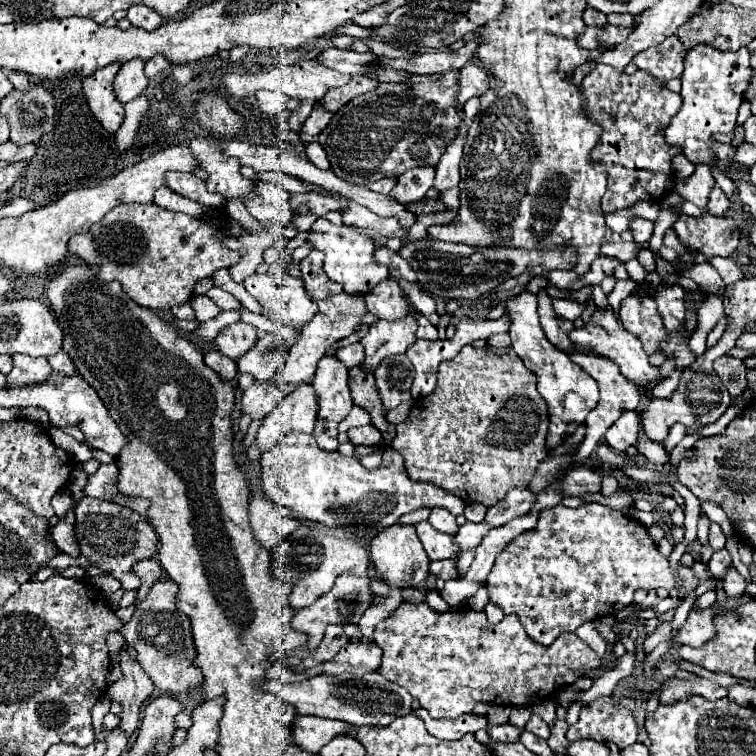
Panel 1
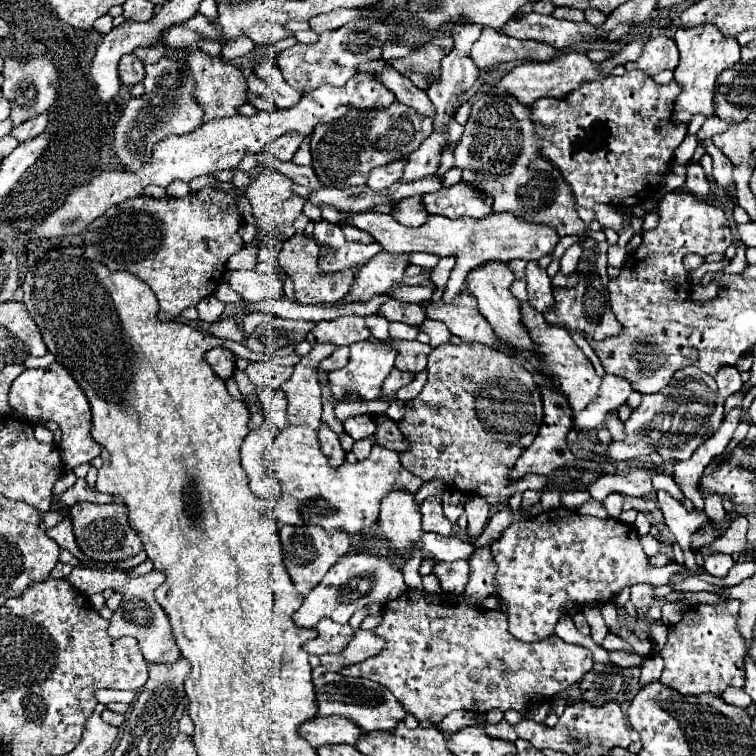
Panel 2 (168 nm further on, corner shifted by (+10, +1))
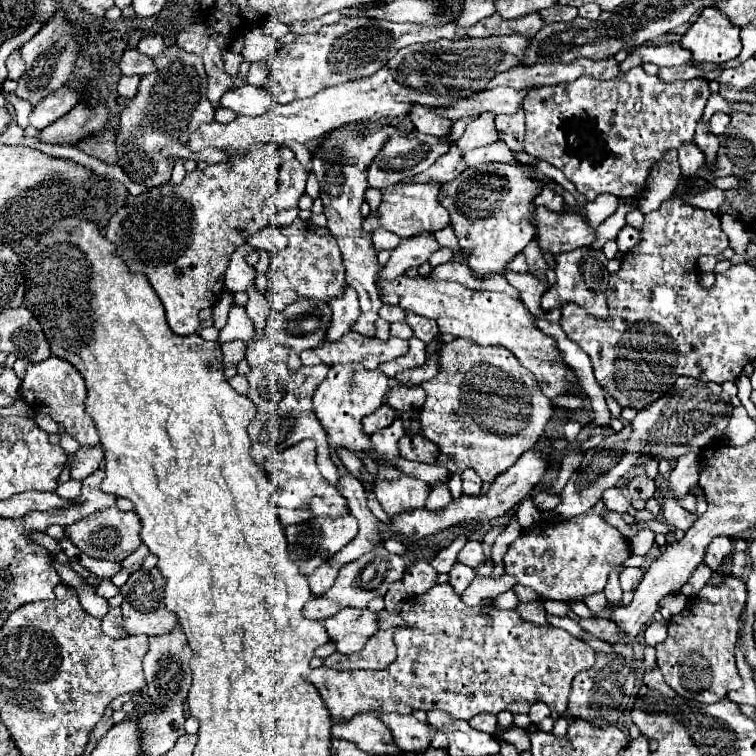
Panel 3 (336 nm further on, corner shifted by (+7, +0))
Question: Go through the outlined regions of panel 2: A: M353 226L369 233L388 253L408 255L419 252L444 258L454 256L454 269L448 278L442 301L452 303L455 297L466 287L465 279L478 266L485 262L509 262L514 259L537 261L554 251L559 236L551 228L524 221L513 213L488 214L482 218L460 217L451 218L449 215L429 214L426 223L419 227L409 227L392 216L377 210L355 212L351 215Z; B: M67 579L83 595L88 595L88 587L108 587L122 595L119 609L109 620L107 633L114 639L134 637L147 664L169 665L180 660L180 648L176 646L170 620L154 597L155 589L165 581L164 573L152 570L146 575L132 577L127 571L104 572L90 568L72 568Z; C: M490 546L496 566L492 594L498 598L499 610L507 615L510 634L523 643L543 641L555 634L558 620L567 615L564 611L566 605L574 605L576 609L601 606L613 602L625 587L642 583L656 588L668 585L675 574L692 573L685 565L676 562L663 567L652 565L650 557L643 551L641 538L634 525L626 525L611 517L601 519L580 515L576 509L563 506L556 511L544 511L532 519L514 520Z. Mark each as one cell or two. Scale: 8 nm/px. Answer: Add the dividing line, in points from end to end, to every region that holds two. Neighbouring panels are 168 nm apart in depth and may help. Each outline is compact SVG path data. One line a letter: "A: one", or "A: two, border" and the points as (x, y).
A: one
B: one
C: one

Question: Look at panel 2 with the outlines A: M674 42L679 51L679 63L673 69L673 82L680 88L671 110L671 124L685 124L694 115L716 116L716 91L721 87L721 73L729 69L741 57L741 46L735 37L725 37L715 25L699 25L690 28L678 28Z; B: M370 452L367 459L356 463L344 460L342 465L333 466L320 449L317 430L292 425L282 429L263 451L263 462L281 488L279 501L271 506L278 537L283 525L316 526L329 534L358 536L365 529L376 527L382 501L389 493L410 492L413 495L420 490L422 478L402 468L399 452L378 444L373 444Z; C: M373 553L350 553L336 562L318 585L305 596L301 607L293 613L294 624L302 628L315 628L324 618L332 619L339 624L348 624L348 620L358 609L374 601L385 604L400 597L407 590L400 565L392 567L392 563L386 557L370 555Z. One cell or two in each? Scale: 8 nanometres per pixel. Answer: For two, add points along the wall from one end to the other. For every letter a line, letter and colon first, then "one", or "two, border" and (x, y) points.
A: one
B: one
C: one

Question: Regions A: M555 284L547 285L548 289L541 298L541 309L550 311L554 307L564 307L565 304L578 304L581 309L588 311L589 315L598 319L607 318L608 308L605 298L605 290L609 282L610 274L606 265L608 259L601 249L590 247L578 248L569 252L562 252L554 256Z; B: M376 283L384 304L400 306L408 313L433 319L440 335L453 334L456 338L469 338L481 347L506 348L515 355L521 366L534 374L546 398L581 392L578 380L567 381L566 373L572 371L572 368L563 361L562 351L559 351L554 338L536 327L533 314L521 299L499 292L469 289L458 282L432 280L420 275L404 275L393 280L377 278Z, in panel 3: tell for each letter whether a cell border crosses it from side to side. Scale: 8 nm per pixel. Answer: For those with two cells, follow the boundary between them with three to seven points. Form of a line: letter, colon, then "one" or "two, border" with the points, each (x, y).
A: one
B: one

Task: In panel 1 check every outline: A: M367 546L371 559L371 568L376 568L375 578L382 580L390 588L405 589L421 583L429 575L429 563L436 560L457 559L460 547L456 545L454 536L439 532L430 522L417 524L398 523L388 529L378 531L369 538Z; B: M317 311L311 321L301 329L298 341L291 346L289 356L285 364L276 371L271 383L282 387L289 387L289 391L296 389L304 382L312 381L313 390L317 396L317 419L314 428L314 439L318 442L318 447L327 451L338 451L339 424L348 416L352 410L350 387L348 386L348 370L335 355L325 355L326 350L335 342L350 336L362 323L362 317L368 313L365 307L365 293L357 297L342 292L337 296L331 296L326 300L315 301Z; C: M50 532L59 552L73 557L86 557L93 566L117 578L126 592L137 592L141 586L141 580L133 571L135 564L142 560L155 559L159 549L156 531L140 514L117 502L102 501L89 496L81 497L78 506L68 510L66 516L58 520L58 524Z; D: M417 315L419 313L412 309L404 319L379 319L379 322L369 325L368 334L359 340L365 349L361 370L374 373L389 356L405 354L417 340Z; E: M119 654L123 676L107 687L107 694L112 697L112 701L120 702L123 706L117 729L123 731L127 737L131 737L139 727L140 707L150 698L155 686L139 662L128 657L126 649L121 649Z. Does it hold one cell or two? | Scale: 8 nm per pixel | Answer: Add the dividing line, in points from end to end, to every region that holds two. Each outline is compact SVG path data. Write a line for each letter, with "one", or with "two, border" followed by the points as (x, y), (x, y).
A: two, border (415, 524), (417, 537), (430, 561)
B: two, border (324, 354), (316, 363), (312, 381)
C: two, border (74, 508), (73, 530), (81, 554)
D: one
E: one

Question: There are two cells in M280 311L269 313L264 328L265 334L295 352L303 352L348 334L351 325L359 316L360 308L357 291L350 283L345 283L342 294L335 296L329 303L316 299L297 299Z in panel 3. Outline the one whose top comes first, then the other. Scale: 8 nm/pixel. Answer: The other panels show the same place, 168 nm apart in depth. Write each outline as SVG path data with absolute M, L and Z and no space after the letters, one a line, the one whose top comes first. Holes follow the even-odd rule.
M345 283L342 294L329 301L329 306L332 311L332 321L324 342L333 342L350 332L351 325L360 313L357 291L350 283Z
M297 299L281 312L271 312L264 331L295 352L317 348L324 343L332 321L331 306L316 299Z

